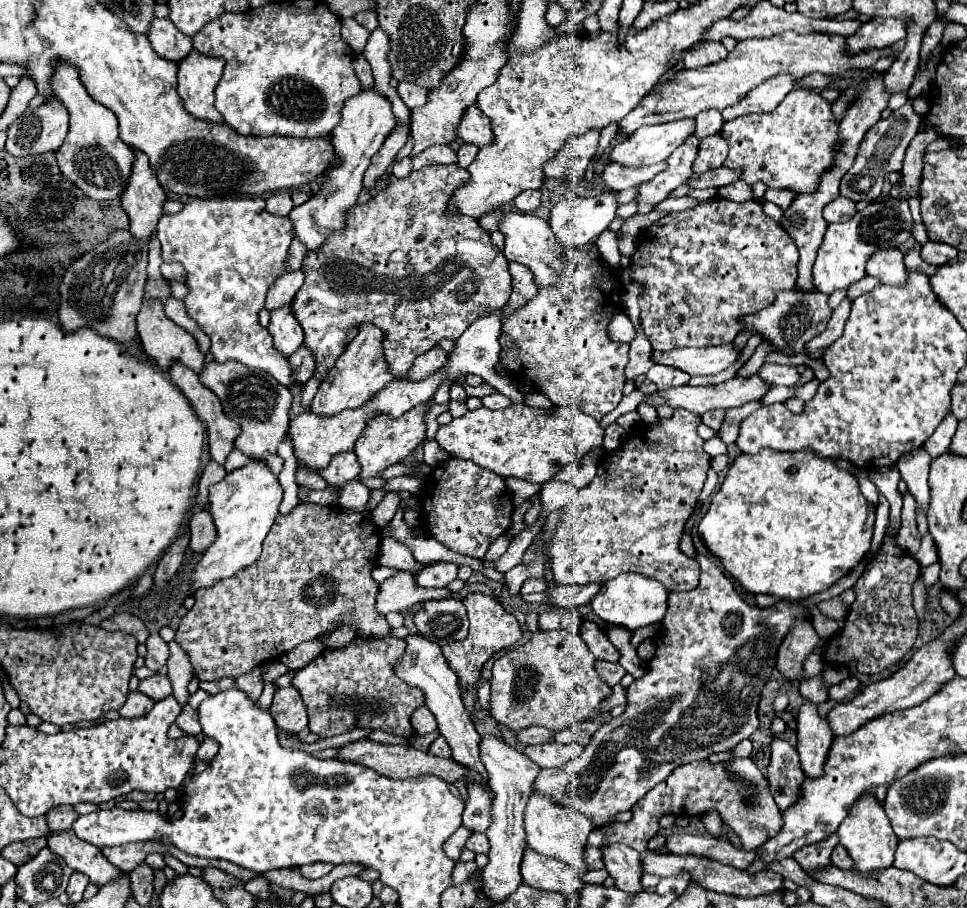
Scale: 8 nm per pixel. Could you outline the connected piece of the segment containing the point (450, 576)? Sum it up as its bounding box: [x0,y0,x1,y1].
[414,562,458,588]

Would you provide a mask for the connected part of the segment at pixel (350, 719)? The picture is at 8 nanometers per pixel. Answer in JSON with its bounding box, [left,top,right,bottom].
[292,638,424,738]

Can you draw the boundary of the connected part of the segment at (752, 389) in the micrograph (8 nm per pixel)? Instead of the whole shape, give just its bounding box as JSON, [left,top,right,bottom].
[646,374,770,416]

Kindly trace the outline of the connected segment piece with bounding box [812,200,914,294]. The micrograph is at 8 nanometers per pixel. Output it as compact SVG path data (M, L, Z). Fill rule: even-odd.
M898 200L870 204L862 212L856 212L848 222L828 224L824 242L818 250L812 270L816 288L824 294L832 294L834 290L848 290L850 284L866 276L866 262L868 258L872 258L872 254L876 254L876 250L890 250L890 248L908 250L914 244L912 228L914 220L908 202L898 202Z

